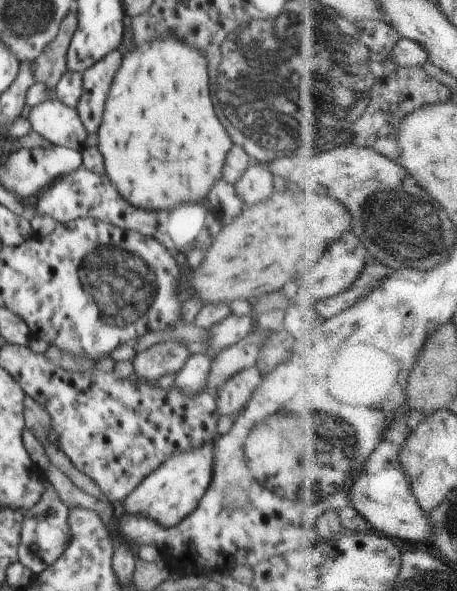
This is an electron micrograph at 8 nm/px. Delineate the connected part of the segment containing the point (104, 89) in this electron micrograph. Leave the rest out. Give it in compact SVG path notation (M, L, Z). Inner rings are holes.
M117 50L107 53L103 59L81 73L83 93L76 111L81 119L81 125L87 129L88 134L98 133L105 109L105 99L109 95L113 77L121 67L121 59L123 57Z

